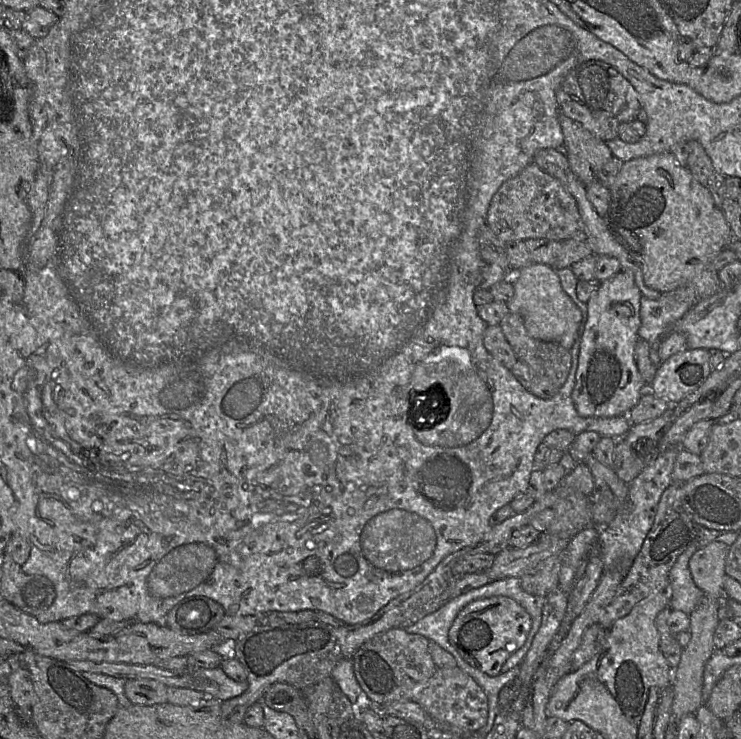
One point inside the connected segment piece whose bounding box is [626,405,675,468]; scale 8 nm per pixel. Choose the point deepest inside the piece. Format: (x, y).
(644, 439)

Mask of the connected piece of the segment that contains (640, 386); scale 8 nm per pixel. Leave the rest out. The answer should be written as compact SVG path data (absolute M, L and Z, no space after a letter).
M622 269L598 284L586 303L588 320L580 344L576 382L572 399L583 417L628 415L648 390L635 359L635 347L641 326L642 293L632 270Z

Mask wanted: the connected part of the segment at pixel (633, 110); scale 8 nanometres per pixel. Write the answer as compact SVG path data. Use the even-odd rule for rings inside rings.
M598 60L573 68L557 89L556 99L561 114L579 122L604 142L618 138L619 126L636 120L642 111L638 93L630 82L614 67Z

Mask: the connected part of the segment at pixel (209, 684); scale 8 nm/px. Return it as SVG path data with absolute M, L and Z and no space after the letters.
M221 666L206 668L190 668L189 673L177 679L161 678L166 686L176 686L202 691L208 696L220 700L228 700L244 693L248 689L248 682L236 681L230 678Z

